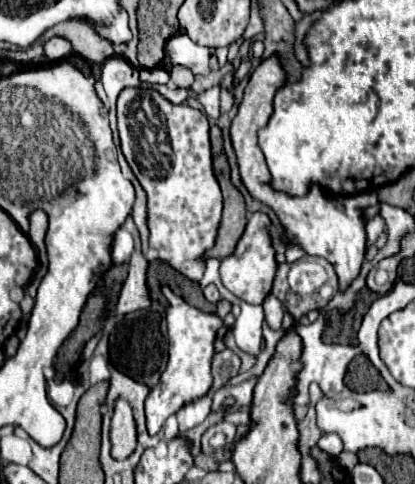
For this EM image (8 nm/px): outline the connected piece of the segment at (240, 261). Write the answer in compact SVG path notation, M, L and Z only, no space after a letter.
M252 213L244 235L240 237L234 255L222 259L220 263L220 277L224 287L234 293L238 299L252 303L252 305L260 305L264 301L264 297L270 293L274 275L276 275L276 249L272 247L272 239L270 239L270 217L266 213Z

